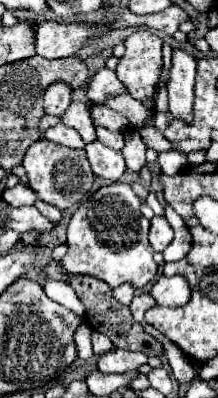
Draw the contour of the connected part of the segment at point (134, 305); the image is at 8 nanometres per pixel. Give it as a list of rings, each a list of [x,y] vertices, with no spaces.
[[[143,292],[143,294],[135,296],[133,302],[131,302],[131,312],[133,312],[133,316],[135,316],[135,321],[146,326],[145,312],[147,312],[149,308],[153,308],[153,306],[155,306],[155,300],[153,300],[153,296],[151,296],[149,292]]]

